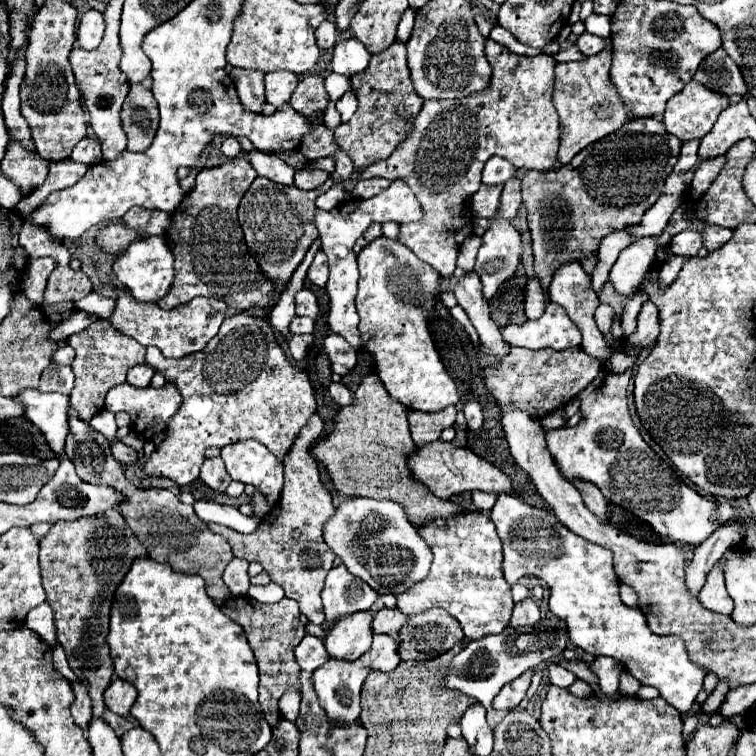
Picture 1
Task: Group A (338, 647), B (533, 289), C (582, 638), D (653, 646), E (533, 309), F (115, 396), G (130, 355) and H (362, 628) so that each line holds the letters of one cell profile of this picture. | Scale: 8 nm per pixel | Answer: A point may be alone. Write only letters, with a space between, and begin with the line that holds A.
A H
B E
C D
F
G

